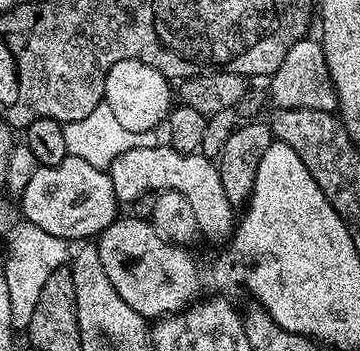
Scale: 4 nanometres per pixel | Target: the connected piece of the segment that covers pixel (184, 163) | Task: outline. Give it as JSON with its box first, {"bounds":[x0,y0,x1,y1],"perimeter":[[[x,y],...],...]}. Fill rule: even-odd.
{"bounds":[108,143,236,242],"perimeter":[[[159,143],[152,147],[140,147],[120,155],[108,167],[112,187],[119,202],[133,203],[145,193],[155,191],[176,191],[192,203],[199,234],[204,238],[225,242],[236,228],[236,206],[224,195],[224,183],[220,183],[218,166],[201,152],[181,153],[171,149],[169,144]]]}

